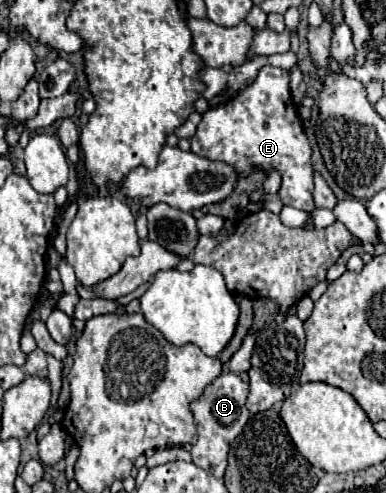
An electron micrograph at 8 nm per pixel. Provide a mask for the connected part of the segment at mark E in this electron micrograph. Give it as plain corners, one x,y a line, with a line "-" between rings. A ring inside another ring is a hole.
265,66
259,70
255,82
247,86
241,94
231,98
225,104
219,104
209,108
203,114
201,124
197,126
197,134
191,140
191,152
197,156
203,156
207,160
221,160
225,164
231,164
235,168
237,176
245,178
253,170
259,170
263,174
269,174
271,170
277,170
281,174
281,188
279,196
285,206
293,206
299,210
311,212
315,208
313,204
313,168
311,168
311,146
307,142
307,136
303,132
301,118
297,114
297,108
291,100
289,92
289,72
273,66

